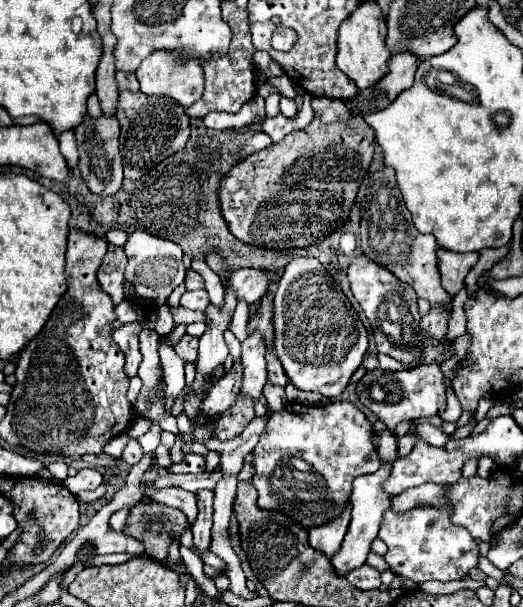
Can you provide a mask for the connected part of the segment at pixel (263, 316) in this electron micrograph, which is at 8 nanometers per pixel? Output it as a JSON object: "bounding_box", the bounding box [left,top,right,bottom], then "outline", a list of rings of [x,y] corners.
{"bounding_box":[249,290,273,350],"outline":[[[269,290],[263,300],[261,300],[261,308],[259,314],[249,322],[251,330],[259,330],[267,342],[267,348],[273,350],[273,324],[271,324],[271,316],[273,316],[273,292]]]}

